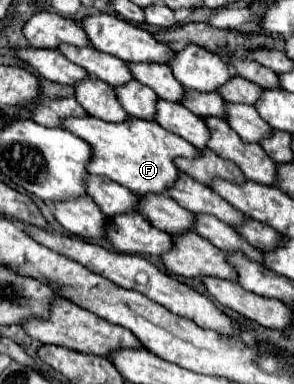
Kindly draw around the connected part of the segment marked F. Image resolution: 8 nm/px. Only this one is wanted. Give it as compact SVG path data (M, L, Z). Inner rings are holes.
M82 117L66 119L64 127L92 145L94 157L88 165L88 173L108 177L140 197L148 193L166 193L174 185L174 181L178 181L180 169L176 167L174 159L200 157L196 147L172 135L170 131L164 131L164 127L160 127L156 121L142 121L130 117L124 123L108 123L96 117Z

